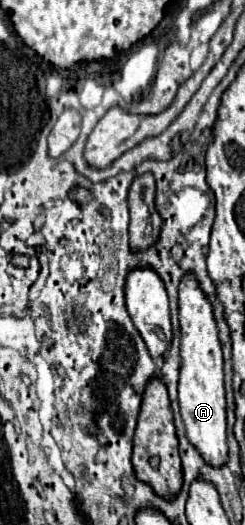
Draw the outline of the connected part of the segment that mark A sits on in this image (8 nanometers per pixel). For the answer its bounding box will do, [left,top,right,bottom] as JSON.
[179,274,229,468]

